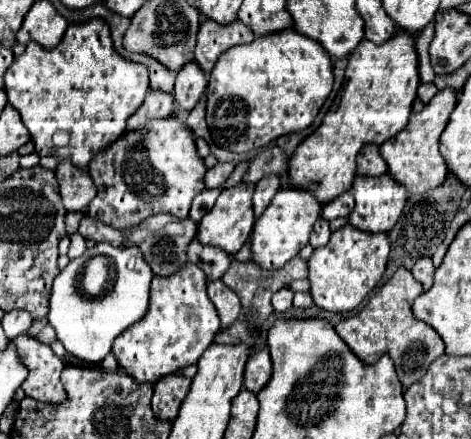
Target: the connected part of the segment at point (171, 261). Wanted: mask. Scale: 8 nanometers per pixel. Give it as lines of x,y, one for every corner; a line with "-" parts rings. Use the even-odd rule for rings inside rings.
85,215
81,219
79,225
79,233
83,235
83,239
89,241
107,241
113,247
137,247
141,251
141,255
145,257
145,261
149,263
153,275
161,275
161,277
169,277
175,275
175,271
181,271
181,267
187,263
187,245
193,241
195,233
197,233
197,223
193,219
177,219
173,215
157,215
157,219
145,219
143,223
139,223
133,229
113,229
111,225
105,225
89,215
-
181,223
185,223
185,243
181,243

